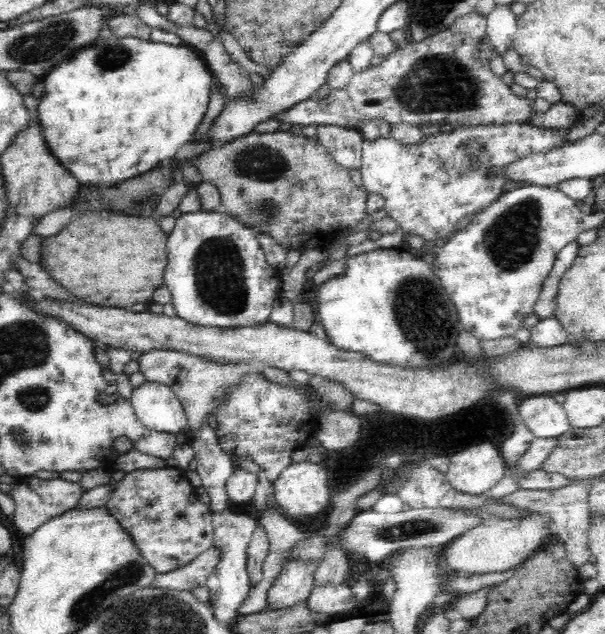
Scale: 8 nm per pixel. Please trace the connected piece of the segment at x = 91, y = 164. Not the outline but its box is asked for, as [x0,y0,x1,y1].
[37,33,215,188]

